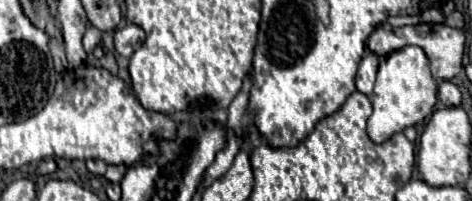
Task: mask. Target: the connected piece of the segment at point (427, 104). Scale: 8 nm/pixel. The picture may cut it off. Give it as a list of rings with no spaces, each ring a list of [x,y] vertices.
[[[407,46],[391,56],[381,58],[377,70],[377,82],[371,96],[373,114],[367,120],[367,134],[375,144],[389,140],[395,132],[403,132],[407,126],[415,126],[433,114],[437,102],[438,82],[429,72],[427,56],[419,46]]]

